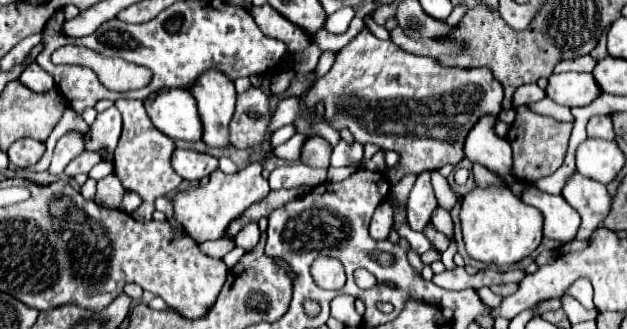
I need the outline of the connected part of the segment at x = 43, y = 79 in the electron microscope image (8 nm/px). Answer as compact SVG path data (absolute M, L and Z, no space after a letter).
M28 65L26 71L20 75L20 83L24 83L28 89L34 91L50 91L50 87L54 87L52 75L48 75L38 65Z

